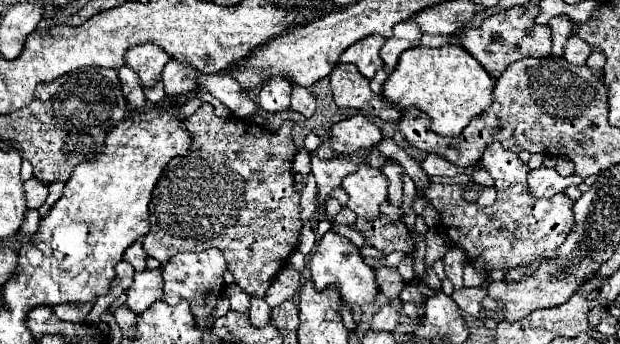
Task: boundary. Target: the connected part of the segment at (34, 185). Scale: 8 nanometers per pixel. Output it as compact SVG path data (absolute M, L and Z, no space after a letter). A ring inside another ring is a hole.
M30 178L28 182L24 182L24 194L28 208L40 208L46 202L48 186L38 178Z

